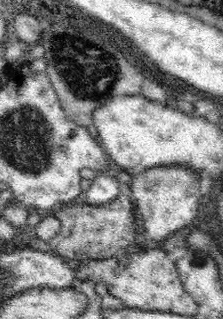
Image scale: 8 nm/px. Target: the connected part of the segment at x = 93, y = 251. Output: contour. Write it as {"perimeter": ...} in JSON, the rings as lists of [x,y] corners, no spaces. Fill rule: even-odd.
{"perimeter":[[[122,193],[116,199],[102,205],[83,203],[68,203],[55,209],[55,216],[61,222],[61,231],[50,241],[52,253],[75,261],[87,259],[110,259],[124,255],[128,245],[135,243],[136,222],[131,198]]]}

